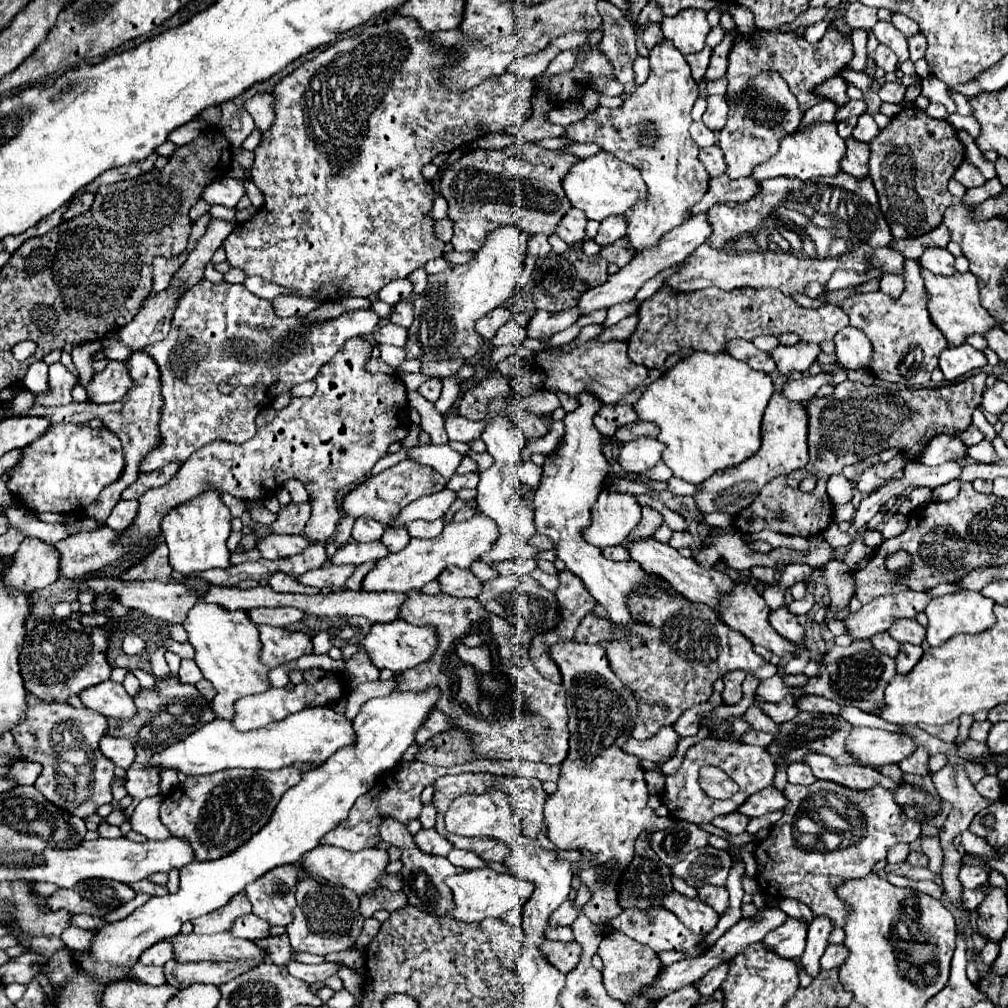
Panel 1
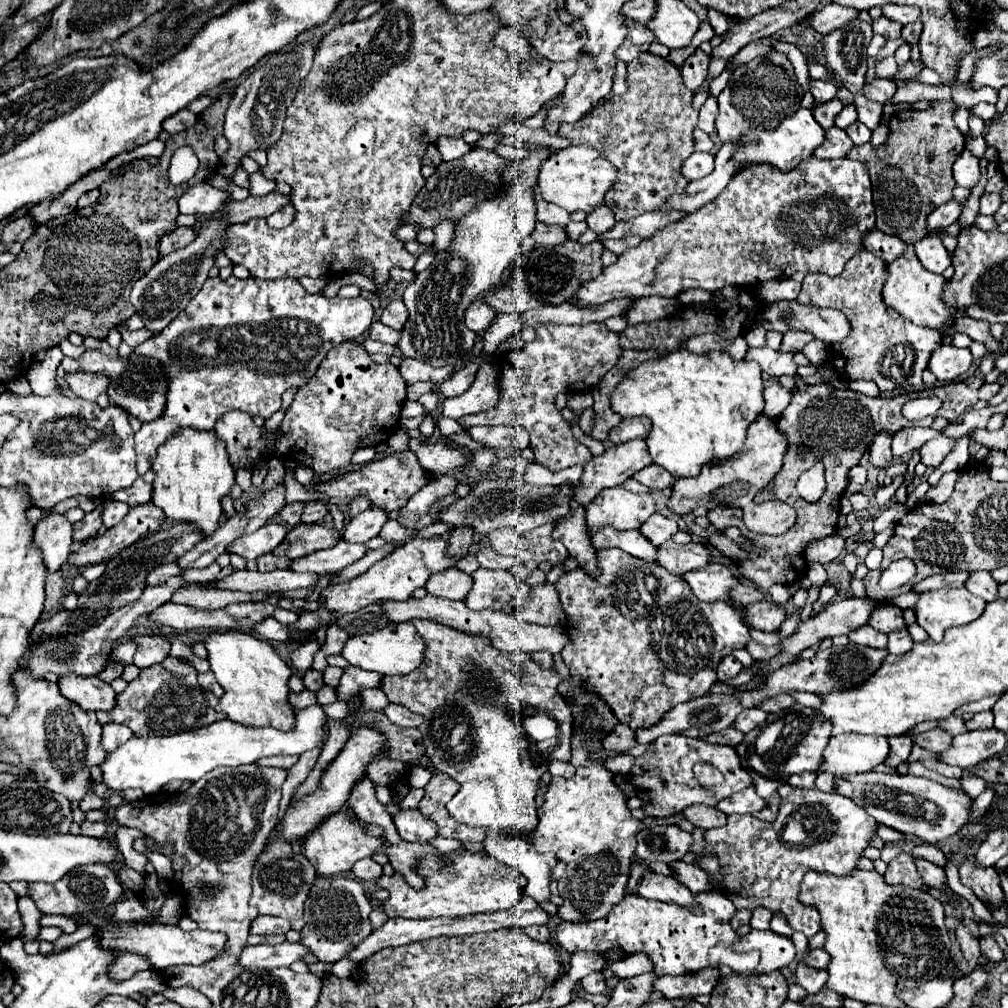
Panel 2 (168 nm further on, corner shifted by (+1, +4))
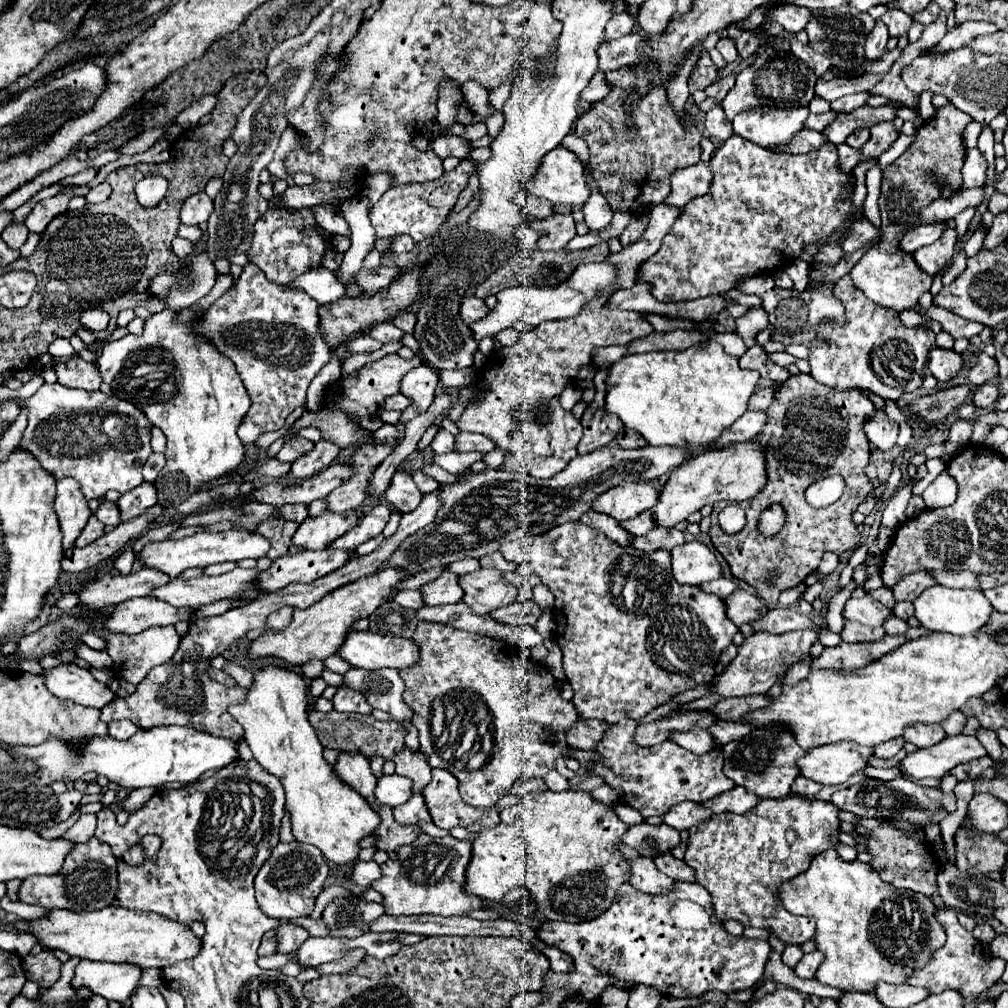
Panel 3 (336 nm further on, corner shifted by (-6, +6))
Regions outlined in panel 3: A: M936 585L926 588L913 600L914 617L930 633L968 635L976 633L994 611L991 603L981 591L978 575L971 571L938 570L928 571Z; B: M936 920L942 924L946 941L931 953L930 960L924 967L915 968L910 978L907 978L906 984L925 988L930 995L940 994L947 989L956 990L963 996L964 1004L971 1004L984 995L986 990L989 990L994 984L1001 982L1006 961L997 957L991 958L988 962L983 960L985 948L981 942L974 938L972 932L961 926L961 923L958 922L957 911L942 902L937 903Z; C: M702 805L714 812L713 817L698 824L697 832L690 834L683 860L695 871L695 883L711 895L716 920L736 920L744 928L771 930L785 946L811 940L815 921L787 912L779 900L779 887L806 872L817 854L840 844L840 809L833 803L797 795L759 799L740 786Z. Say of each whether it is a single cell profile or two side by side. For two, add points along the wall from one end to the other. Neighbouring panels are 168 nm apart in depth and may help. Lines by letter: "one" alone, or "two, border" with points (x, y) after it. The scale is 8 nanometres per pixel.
A: two, border (936, 585), (958, 588), (979, 589)
B: one
C: two, border (760, 799), (744, 813), (722, 812), (714, 814)

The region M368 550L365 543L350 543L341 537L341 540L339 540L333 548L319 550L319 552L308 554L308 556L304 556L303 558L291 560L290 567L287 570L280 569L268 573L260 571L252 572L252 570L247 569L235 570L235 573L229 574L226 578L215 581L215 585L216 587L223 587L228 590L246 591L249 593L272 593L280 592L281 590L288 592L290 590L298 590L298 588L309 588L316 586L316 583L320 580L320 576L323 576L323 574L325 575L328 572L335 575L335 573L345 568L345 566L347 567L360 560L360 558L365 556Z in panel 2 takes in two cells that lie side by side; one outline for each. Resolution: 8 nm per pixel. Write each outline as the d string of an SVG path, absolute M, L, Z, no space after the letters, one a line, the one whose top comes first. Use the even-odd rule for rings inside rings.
M341 537L333 548L319 550L303 558L291 560L289 569L296 573L313 572L323 576L328 572L335 575L345 566L360 560L368 550L365 543L350 543Z
M235 570L224 579L215 581L216 587L249 593L272 593L281 590L288 592L316 586L320 575L313 572L296 573L294 570L274 570L263 573L252 570Z

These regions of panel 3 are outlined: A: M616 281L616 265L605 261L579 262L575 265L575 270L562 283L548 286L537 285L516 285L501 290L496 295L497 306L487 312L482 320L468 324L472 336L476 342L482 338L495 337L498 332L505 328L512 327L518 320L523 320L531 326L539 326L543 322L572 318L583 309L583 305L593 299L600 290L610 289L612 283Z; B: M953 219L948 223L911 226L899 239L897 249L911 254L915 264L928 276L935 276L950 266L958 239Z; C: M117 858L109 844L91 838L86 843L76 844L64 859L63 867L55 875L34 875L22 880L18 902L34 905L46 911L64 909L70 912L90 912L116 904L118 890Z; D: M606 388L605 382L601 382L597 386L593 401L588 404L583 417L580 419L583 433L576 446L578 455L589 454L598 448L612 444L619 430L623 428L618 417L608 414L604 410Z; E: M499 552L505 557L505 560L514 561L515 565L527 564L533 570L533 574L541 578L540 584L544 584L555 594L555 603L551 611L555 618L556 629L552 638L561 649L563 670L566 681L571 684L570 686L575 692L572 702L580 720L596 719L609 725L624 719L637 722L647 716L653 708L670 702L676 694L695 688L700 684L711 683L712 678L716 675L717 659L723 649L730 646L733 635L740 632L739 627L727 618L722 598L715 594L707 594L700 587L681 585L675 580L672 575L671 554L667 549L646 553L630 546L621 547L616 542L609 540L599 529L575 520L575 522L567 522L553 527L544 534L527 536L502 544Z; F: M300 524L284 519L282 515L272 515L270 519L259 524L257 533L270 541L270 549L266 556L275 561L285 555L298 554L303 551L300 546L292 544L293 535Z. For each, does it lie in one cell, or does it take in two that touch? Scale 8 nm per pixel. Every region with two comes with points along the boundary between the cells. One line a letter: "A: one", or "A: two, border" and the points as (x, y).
A: one
B: two, border (946, 223), (941, 235), (937, 239), (928, 245), (920, 247), (911, 254)
C: one
D: one
E: one
F: one

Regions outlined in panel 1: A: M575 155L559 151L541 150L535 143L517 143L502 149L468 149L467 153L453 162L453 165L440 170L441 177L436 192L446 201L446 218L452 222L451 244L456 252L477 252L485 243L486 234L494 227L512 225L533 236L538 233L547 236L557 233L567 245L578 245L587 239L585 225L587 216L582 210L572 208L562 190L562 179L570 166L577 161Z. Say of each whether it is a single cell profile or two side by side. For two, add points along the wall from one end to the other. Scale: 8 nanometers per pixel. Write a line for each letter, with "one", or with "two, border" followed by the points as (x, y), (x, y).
A: two, border (571, 207), (558, 221), (556, 232)

